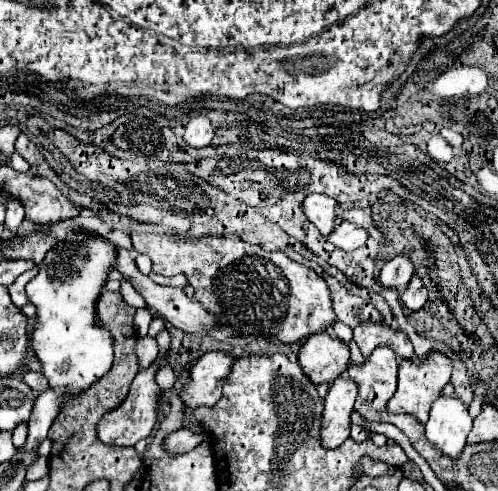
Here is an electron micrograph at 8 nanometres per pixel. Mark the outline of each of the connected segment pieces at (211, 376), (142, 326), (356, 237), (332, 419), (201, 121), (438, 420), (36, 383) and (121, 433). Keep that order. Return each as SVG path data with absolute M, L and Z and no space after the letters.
M223 351L201 355L191 367L191 381L181 391L185 405L189 409L195 409L197 405L215 405L233 361L233 355Z
M139 309L139 311L135 313L135 327L137 327L137 331L139 331L139 337L145 337L145 335L147 335L149 323L151 323L151 313L149 313L149 309Z
M341 221L327 239L343 251L355 251L357 247L365 245L365 241L369 239L369 233L363 227L355 225L355 223Z
M345 375L337 377L325 397L321 443L325 447L339 447L351 433L351 413L357 399L357 383Z
M195 117L185 127L185 141L191 147L207 147L213 139L213 127L207 117Z
M439 395L431 407L425 433L427 439L441 453L445 453L451 459L457 459L471 431L471 423L473 419L469 415L469 409L459 397Z
M27 371L27 373L23 375L23 381L25 381L33 391L43 391L41 387L47 385L47 379L43 379L41 373L33 373L33 371Z
M169 351L155 359L149 367L141 369L137 373L137 377L133 379L131 383L131 391L127 395L127 399L115 409L115 411L109 411L107 415L103 415L103 419L99 421L99 439L103 443L113 443L113 445L123 445L123 447L133 447L139 439L145 439L149 437L155 421L157 421L157 413L159 413L159 397L161 397L161 389L155 381L155 375L157 371L167 363L167 357L169 357Z

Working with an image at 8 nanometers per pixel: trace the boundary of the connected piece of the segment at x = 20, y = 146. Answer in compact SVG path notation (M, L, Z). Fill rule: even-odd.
M21 133L19 137L17 137L17 143L15 143L15 151L29 163L29 165L35 165L35 163L41 163L43 161L43 155L41 155L41 151L37 149L37 145L25 135L25 133Z

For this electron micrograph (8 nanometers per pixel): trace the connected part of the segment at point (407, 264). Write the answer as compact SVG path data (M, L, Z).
M399 255L391 261L385 263L381 275L379 275L379 283L385 287L393 287L393 289L405 289L407 283L411 281L415 269L413 263L407 255Z

